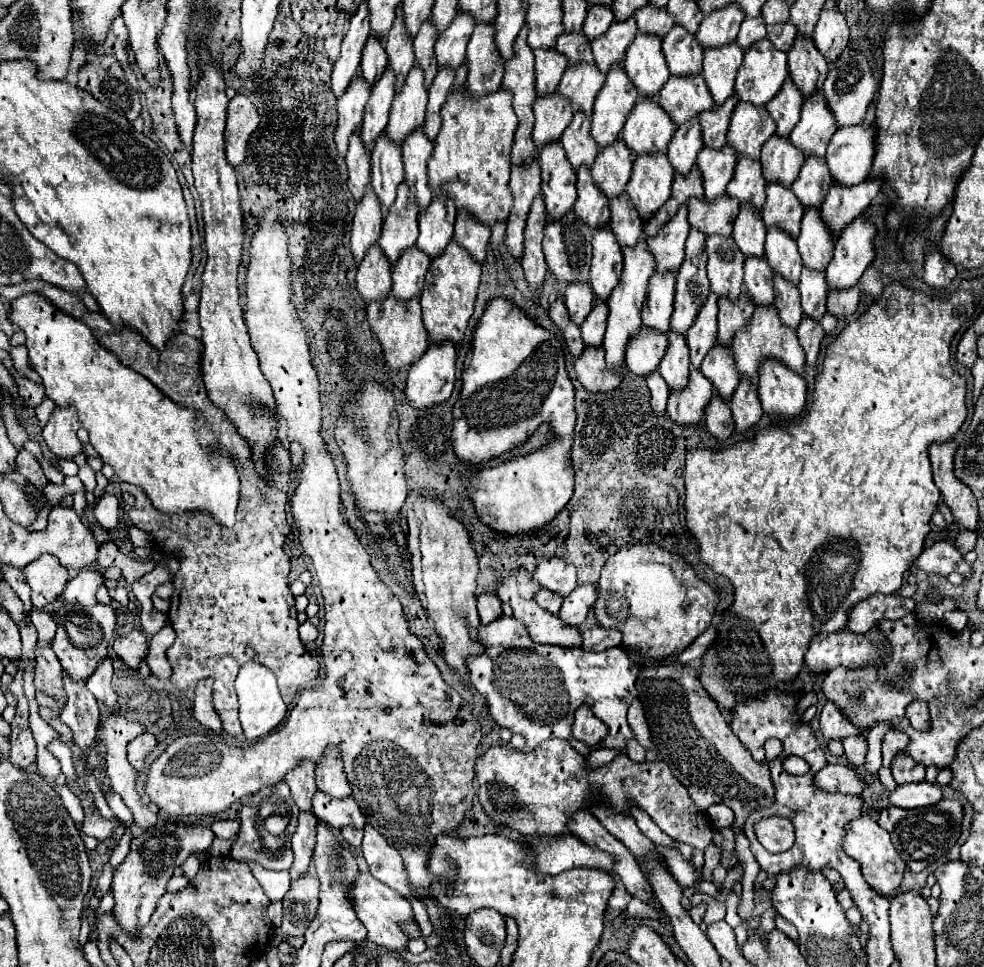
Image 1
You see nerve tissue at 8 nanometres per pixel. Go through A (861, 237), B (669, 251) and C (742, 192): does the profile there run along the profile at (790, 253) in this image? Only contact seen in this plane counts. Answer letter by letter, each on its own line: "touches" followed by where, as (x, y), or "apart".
A: apart
B: apart
C: apart

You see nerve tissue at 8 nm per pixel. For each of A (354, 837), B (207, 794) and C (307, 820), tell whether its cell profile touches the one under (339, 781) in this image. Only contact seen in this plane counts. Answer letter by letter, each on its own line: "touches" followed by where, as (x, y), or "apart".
A: apart
B: touches (342, 765)
C: apart

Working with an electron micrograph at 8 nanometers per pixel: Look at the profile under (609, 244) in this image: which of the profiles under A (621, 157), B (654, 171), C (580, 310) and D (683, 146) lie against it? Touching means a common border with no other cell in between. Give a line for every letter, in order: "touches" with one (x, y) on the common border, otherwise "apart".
A: apart
B: apart
C: touches (592, 290)
D: apart

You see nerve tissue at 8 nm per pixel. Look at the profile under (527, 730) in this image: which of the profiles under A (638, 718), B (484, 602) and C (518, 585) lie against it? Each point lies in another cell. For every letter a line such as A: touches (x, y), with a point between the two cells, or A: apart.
A: touches (627, 719)
B: touches (491, 621)
C: touches (540, 642)

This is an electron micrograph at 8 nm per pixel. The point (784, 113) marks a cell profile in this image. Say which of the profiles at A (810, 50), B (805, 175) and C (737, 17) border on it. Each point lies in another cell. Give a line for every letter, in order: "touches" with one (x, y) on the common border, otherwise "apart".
A: touches (797, 87)
B: apart
C: apart

